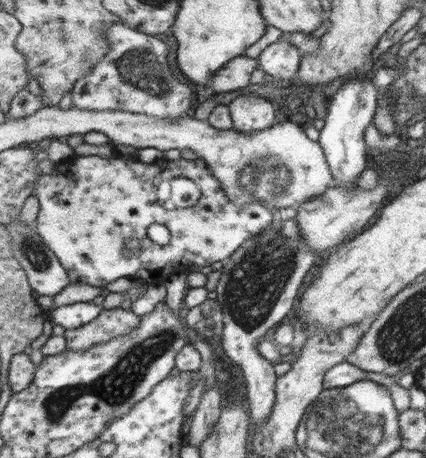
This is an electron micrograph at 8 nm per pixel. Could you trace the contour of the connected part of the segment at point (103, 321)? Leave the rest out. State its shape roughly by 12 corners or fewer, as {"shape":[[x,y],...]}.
{"shape":[[124,308],[104,310],[92,323],[67,329],[77,351],[132,333],[142,320]]}

